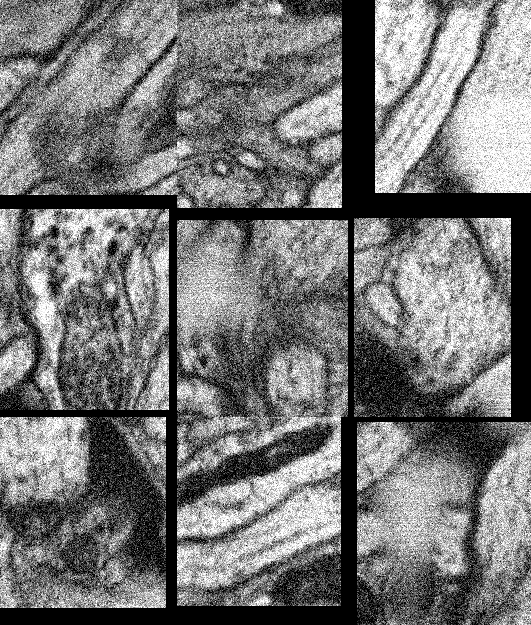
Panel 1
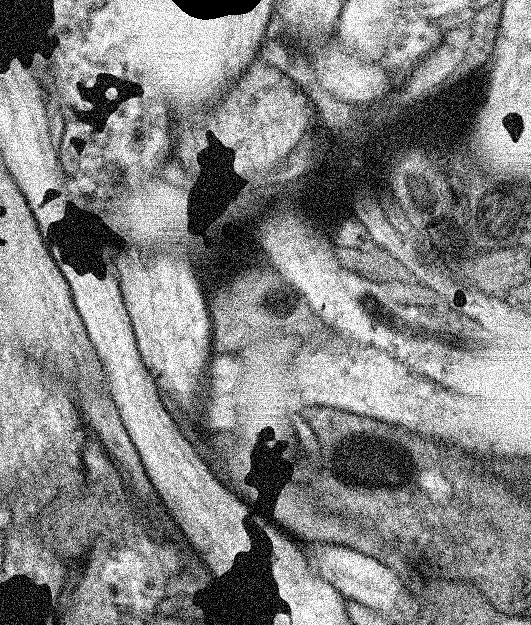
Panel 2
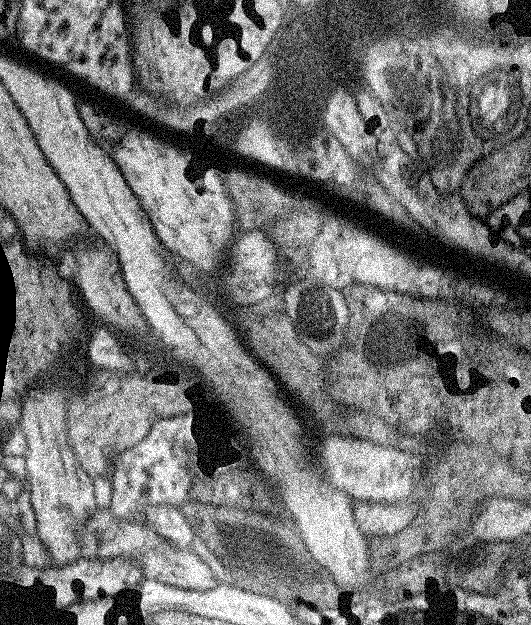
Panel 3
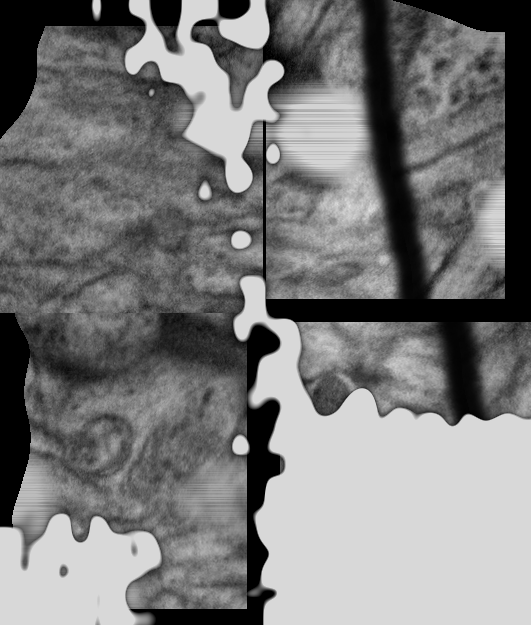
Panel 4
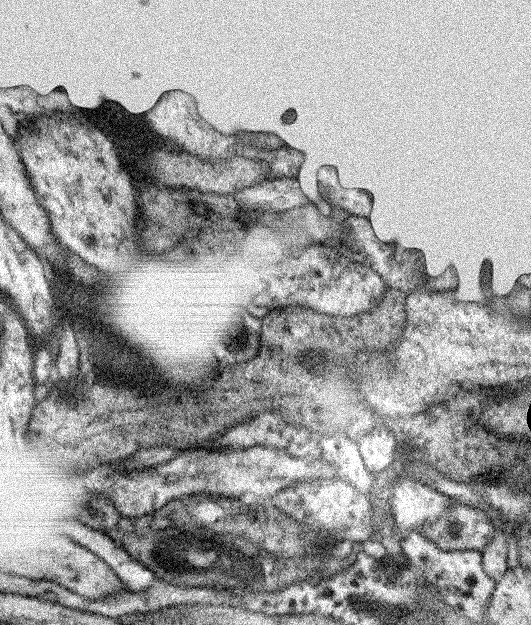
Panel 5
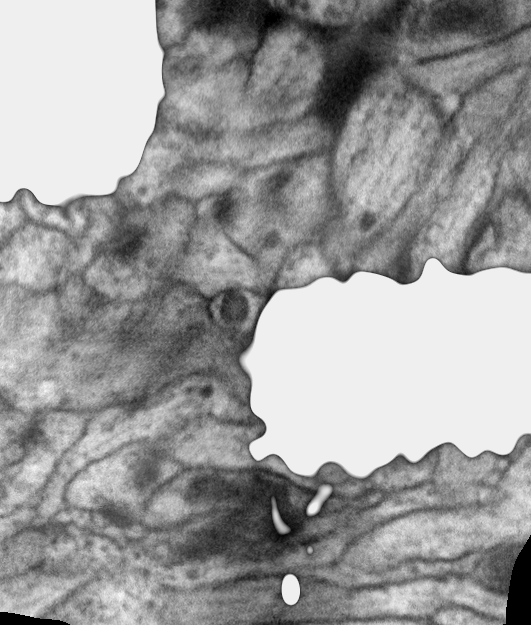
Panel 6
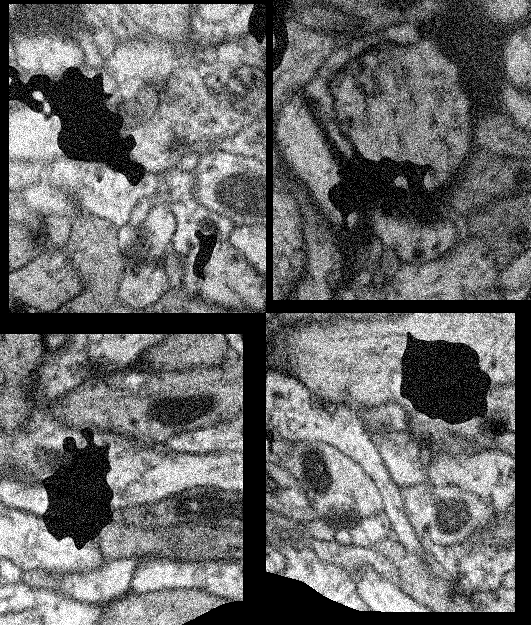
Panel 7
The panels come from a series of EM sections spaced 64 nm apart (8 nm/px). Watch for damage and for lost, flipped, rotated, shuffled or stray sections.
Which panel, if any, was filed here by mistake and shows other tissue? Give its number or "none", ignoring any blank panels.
none

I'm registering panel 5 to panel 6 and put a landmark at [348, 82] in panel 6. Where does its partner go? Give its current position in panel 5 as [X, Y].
[120, 117]

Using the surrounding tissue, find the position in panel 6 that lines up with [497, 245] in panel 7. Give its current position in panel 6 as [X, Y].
[281, 253]

